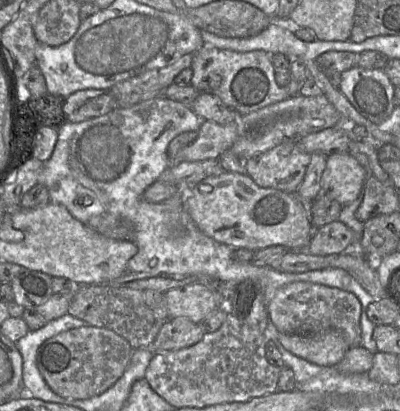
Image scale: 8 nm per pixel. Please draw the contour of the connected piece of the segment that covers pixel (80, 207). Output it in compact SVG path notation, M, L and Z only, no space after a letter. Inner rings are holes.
M158 96L128 108L116 108L105 115L82 122L65 121L58 128L55 148L51 157L44 162L44 170L38 178L38 183L46 186L51 202L65 206L75 219L84 224L87 224L93 217L107 213L128 220L134 226L133 242L138 251L128 261L127 272L148 272L153 276L160 274L195 275L236 283L244 279L252 279L262 286L266 305L280 288L298 281L351 292L358 298L362 306L361 346L373 354L379 352L373 339L373 330L376 325L367 316L367 308L374 302L374 299L347 271L340 268L326 268L303 273L286 273L268 266L237 262L234 254L236 248L219 243L203 233L190 217L186 209L186 200L183 203L179 194L175 193L171 198L159 203L150 203L144 199L144 191L171 166L168 156L170 142L183 132L197 132L203 121L206 120L202 120L189 106L165 96Z

